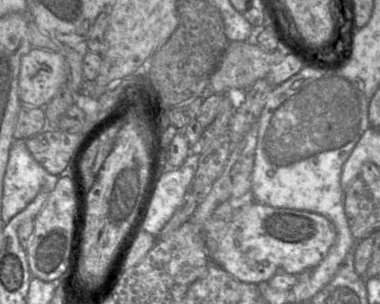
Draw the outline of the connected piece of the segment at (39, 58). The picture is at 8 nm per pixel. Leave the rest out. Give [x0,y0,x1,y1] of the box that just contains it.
[19,47,66,108]

